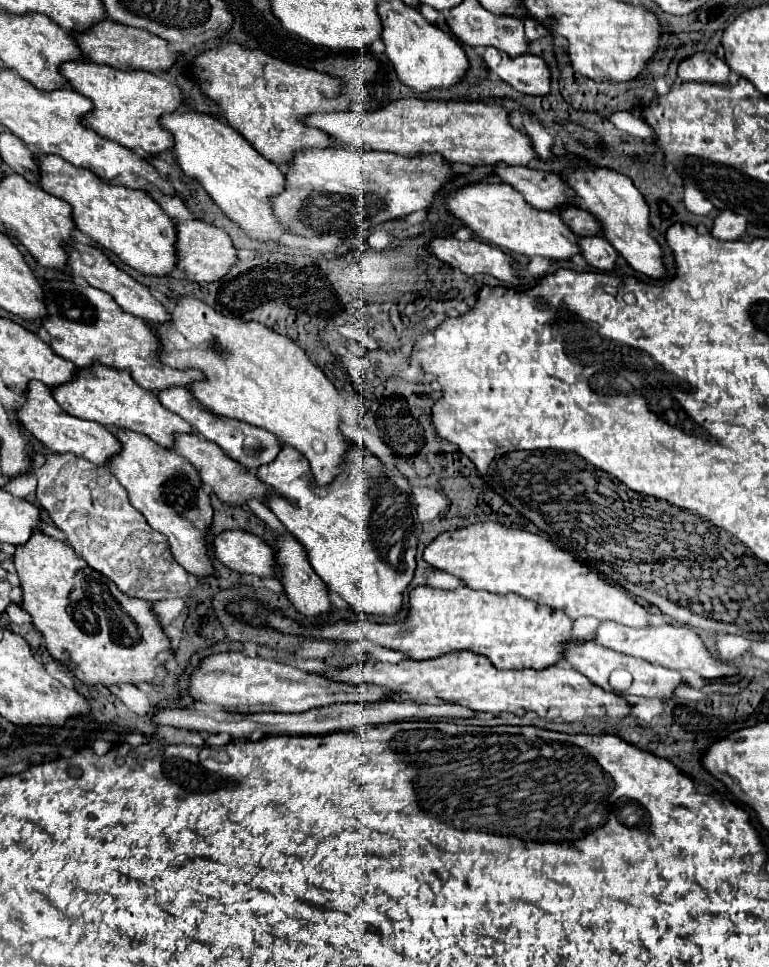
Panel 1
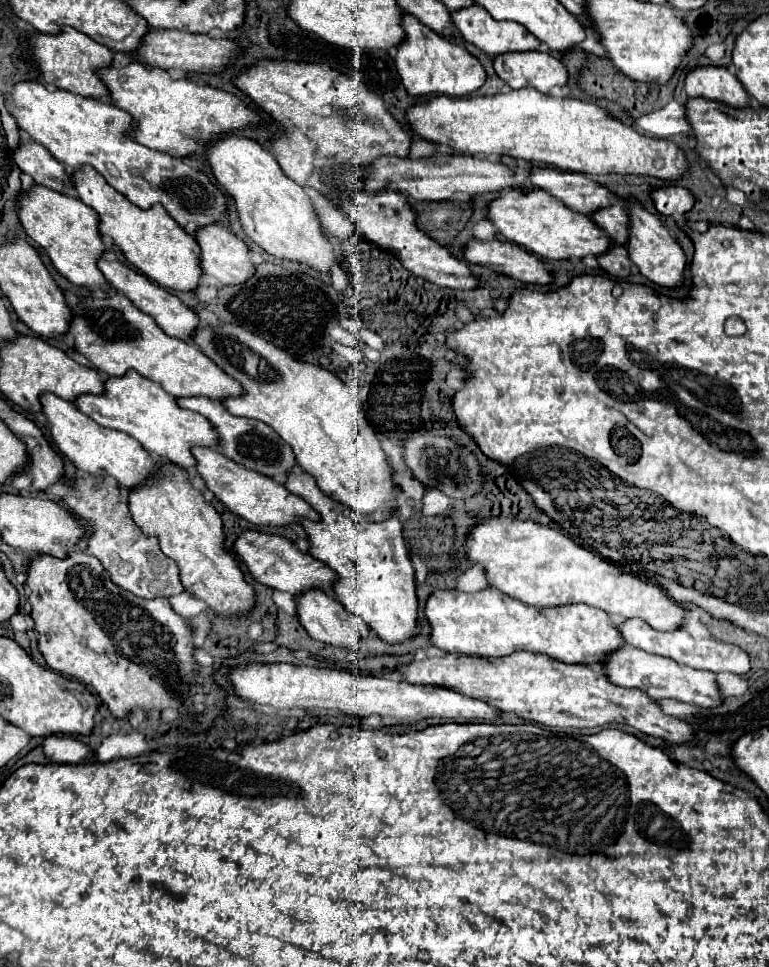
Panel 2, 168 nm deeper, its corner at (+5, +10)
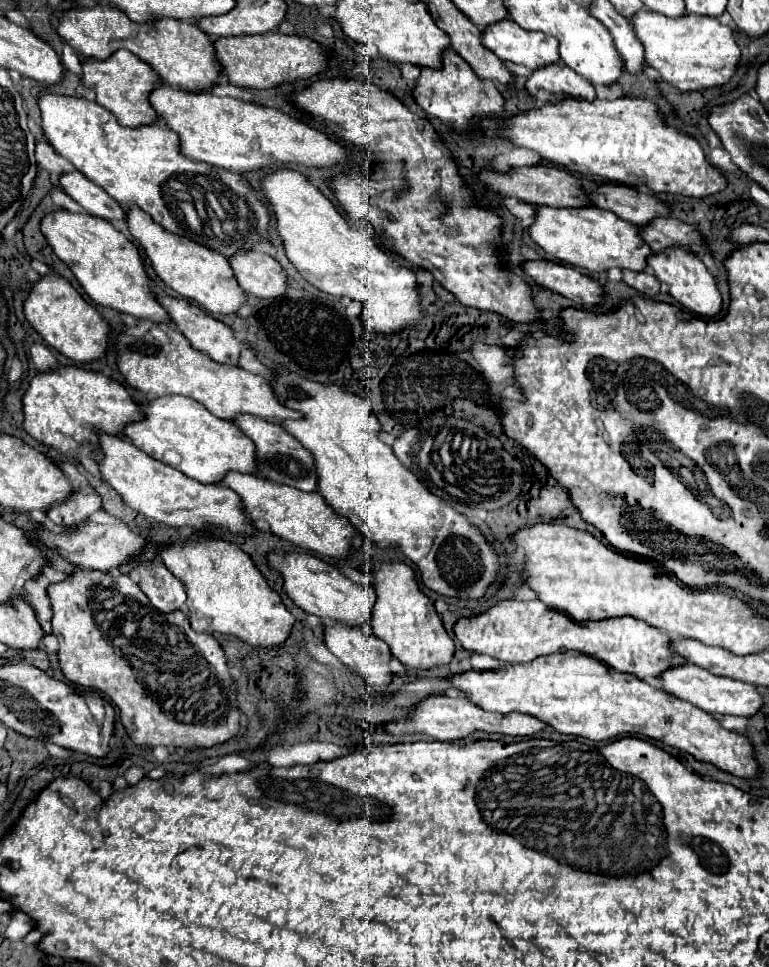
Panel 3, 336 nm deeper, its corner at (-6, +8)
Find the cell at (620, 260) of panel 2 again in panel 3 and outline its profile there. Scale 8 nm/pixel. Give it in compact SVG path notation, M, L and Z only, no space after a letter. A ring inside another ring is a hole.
M622 270L622 274L624 274L624 282L628 286L632 286L634 290L638 290L640 294L644 294L648 298L652 298L652 296L656 296L660 292L660 282L658 282L658 278L654 278L652 272L646 272L646 270L644 272Z

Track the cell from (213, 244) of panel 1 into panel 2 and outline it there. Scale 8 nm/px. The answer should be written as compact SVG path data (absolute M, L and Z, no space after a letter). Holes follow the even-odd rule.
M207 224L195 232L195 240L201 246L201 272L209 279L211 287L217 290L226 285L245 282L253 274L253 262L249 260L247 244L239 240L233 232L229 232L221 224Z

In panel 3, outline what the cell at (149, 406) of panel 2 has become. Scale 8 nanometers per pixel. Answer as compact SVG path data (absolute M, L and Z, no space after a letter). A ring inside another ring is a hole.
M164 396L164 398L156 398L152 402L144 402L140 408L144 410L146 418L136 424L130 424L124 432L126 432L126 438L134 446L144 450L148 456L180 470L184 476L188 476L200 484L220 484L224 480L224 476L232 470L242 472L242 474L244 472L258 474L254 442L240 428L236 428L236 424L228 424L228 422L212 416L212 412L208 412L200 402L194 402L184 396Z

